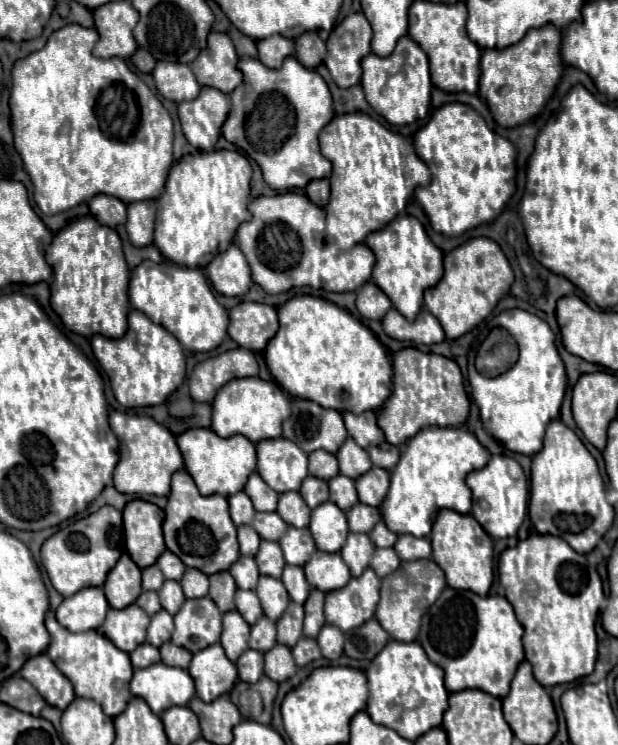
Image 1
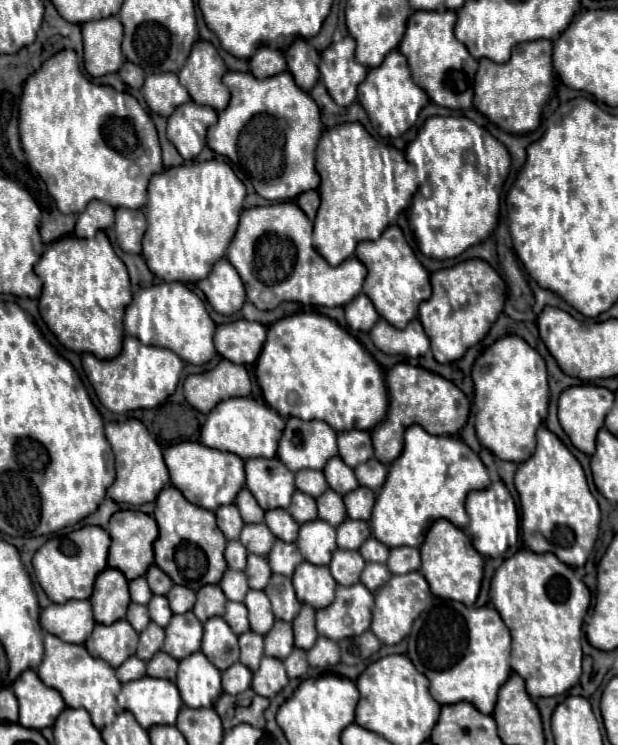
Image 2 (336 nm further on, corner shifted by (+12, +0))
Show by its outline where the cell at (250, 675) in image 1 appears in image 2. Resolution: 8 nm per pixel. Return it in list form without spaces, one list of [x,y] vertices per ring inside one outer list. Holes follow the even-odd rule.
[[[234,663],[222,673],[222,689],[224,693],[230,695],[238,695],[246,691],[250,687],[250,681],[252,681],[252,671],[242,663]]]

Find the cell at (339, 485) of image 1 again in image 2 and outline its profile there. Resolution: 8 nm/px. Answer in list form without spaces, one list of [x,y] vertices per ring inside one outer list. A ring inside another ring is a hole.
[[[326,489],[320,497],[316,497],[318,503],[318,515],[324,517],[330,525],[340,525],[340,521],[346,519],[346,507],[342,501],[342,495],[338,495],[332,489]]]

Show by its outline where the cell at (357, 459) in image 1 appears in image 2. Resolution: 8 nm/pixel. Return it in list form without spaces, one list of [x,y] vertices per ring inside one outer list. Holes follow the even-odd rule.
[[[332,457],[326,467],[324,467],[324,475],[326,475],[326,481],[332,489],[336,489],[336,493],[344,495],[352,489],[358,487],[358,479],[354,475],[354,469],[348,467],[340,457]]]

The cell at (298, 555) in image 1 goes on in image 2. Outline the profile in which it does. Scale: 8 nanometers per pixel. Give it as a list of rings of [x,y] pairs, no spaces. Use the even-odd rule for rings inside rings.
[[[276,539],[272,551],[268,553],[268,563],[272,565],[272,573],[280,573],[292,577],[296,565],[302,561],[302,553],[296,549],[296,543],[286,543]]]

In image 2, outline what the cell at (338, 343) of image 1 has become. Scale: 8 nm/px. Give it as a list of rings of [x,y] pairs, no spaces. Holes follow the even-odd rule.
[[[320,313],[288,315],[268,327],[268,339],[256,361],[264,399],[282,417],[320,419],[334,431],[374,429],[388,409],[384,369],[334,319]]]

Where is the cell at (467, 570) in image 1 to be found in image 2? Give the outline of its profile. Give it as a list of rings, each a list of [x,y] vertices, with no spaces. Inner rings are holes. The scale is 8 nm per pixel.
[[[446,519],[434,521],[430,531],[426,533],[426,541],[420,547],[420,555],[422,555],[420,573],[424,573],[432,593],[436,597],[454,599],[464,605],[474,605],[474,601],[478,597],[476,591],[480,591],[484,563],[482,563],[480,553],[474,549],[472,541],[468,539],[468,535],[460,527],[452,525]]]

